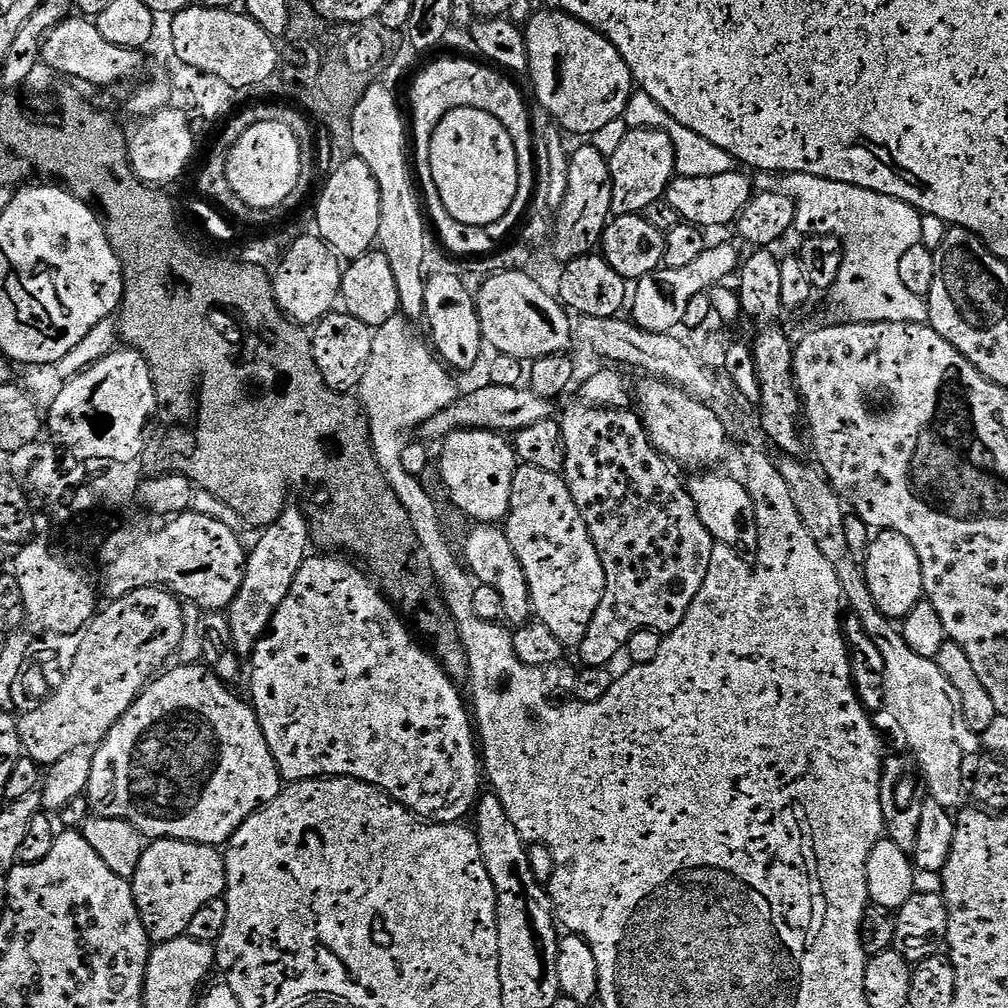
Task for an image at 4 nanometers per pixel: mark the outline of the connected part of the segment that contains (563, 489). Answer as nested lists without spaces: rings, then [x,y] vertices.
[[[524,464],[523,466],[517,467],[512,474],[512,497],[510,498],[508,514],[503,521],[502,527],[506,534],[506,538],[510,542],[510,546],[514,550],[514,554],[518,558],[518,562],[524,571],[524,578],[528,583],[528,599],[532,602],[532,611],[535,619],[540,621],[541,624],[546,625],[546,627],[548,627],[561,642],[568,642],[568,640],[578,642],[585,634],[587,626],[589,622],[592,621],[592,616],[596,612],[596,607],[598,606],[602,591],[602,565],[598,560],[598,554],[591,541],[591,536],[587,533],[586,522],[582,518],[582,514],[578,510],[578,506],[570,494],[568,483],[564,481],[563,475],[561,475],[560,472],[547,472],[541,468],[535,468],[532,464]]]

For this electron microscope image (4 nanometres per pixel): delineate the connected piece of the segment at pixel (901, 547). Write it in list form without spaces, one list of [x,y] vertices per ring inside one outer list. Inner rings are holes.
[[[880,530],[869,539],[862,556],[862,567],[866,586],[870,586],[870,598],[889,620],[896,622],[907,614],[924,596],[922,570],[914,546],[902,534],[891,530]]]

